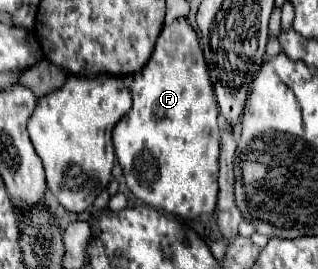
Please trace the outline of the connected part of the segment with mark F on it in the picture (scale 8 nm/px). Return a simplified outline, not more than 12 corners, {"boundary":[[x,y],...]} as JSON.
{"boundary":[[185,18],[163,28],[113,130],[129,190],[211,214],[219,106]]}

